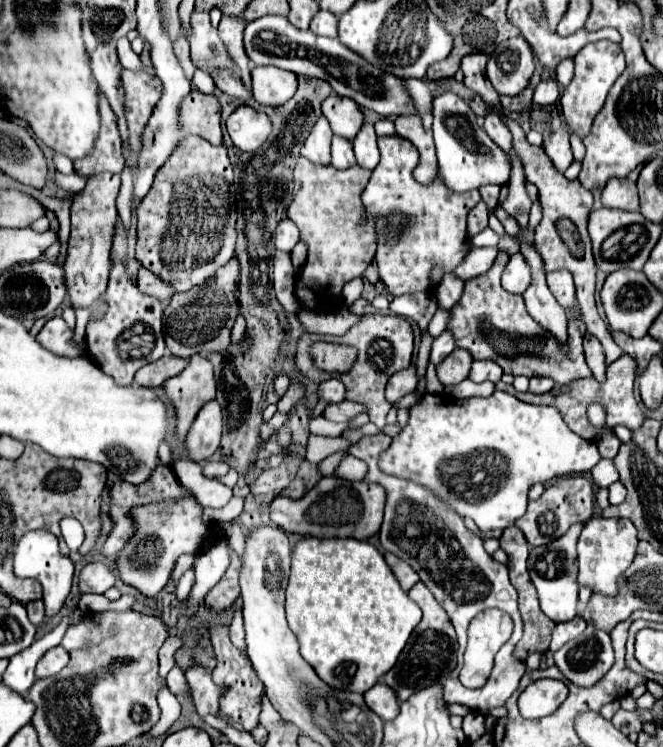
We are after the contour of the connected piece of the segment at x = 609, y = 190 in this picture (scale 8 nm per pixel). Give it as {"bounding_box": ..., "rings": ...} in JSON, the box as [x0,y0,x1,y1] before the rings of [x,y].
{"bounding_box":[601,177,639,211],"rings":[[[613,177],[603,189],[601,201],[605,207],[625,209],[625,211],[637,211],[639,209],[639,197],[637,197],[637,185],[629,179]]]}

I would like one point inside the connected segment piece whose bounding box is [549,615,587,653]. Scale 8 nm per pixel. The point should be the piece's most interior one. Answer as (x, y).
(564, 632)

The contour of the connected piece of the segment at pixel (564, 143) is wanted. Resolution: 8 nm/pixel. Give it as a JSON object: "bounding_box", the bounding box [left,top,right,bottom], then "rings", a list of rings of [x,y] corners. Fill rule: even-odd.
{"bounding_box":[543,127,573,171],"rings":[[[559,127],[557,131],[553,131],[545,141],[543,141],[543,149],[545,153],[551,157],[553,165],[559,169],[559,171],[565,171],[571,161],[573,161],[573,153],[571,153],[571,147],[569,147],[569,131],[563,127]]]}

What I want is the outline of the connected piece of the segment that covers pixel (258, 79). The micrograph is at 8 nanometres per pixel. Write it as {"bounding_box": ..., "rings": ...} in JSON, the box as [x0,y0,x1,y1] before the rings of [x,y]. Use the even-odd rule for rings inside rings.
{"bounding_box":[253,67,297,107],"rings":[[[279,67],[253,69],[253,97],[261,105],[279,107],[287,103],[297,91],[297,75]]]}

